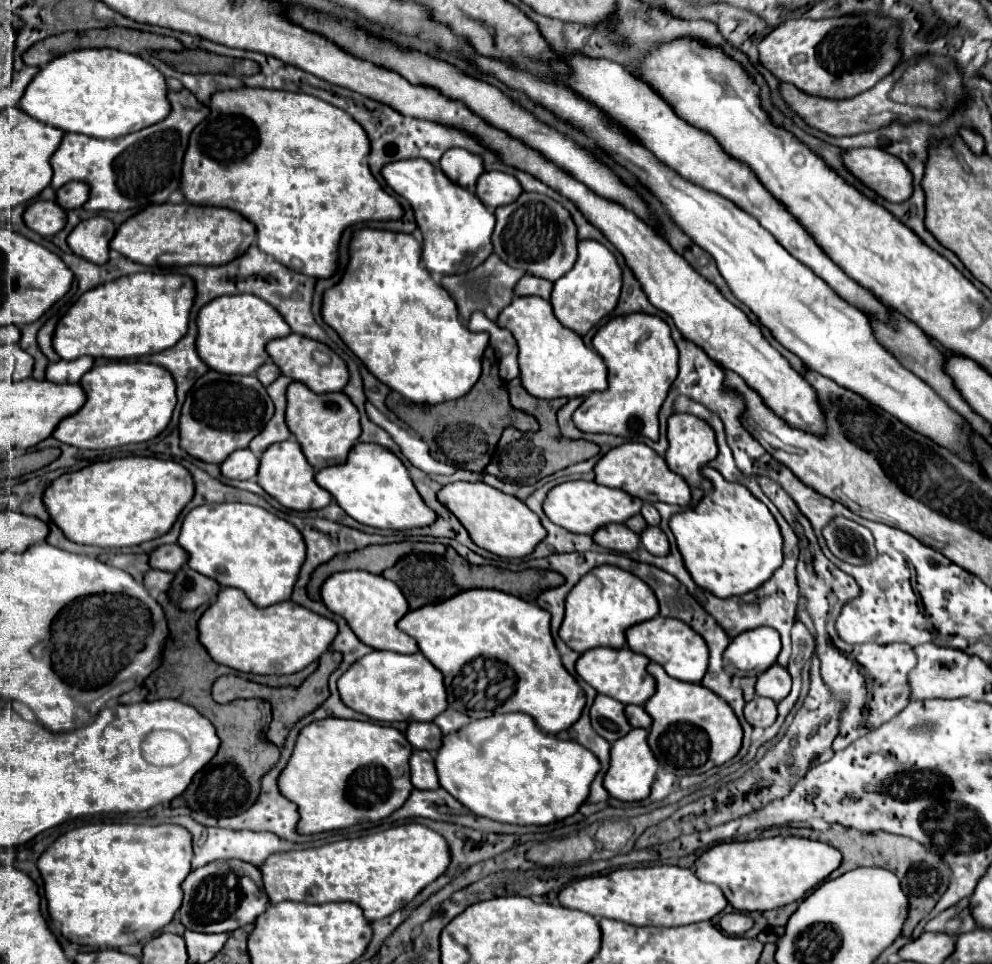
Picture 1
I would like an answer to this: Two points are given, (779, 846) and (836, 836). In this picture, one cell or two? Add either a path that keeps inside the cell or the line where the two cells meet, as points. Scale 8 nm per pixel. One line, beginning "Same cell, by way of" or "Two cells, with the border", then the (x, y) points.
Two cells, with the border (766, 836), (801, 837), (828, 843), (828, 845), (835, 847), (842, 854), (843, 861), (829, 878)

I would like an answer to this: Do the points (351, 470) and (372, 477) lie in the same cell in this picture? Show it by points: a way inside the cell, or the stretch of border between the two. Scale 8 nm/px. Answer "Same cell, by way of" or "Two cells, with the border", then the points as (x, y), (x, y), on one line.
Same cell, by way of (361, 476)

